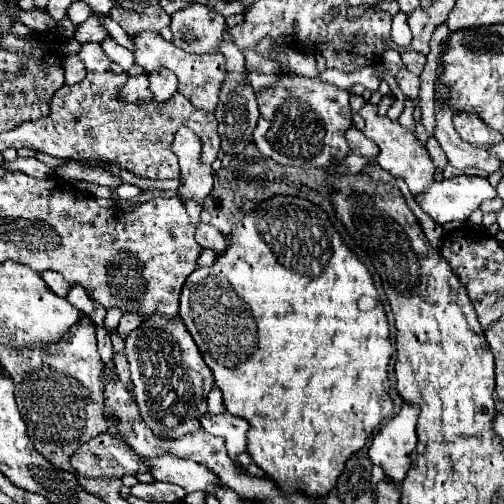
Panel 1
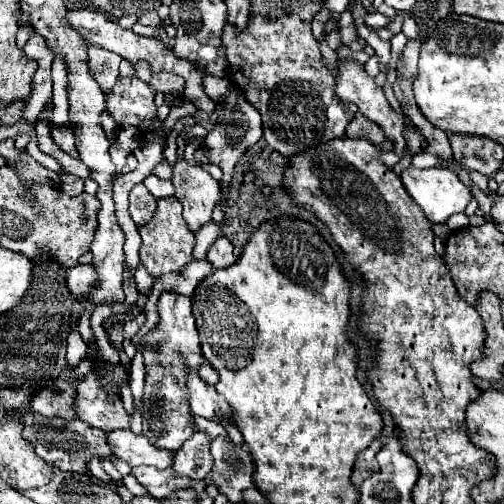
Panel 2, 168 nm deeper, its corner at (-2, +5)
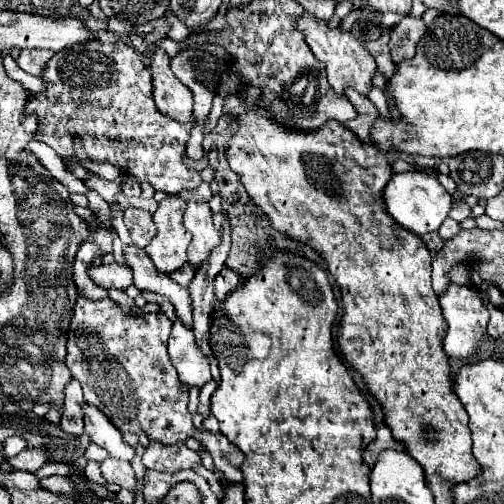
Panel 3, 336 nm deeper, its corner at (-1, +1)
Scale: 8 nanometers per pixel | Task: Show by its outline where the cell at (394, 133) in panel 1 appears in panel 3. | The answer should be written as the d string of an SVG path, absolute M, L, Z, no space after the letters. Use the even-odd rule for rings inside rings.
M302 11L296 17L296 29L304 33L304 39L310 45L316 59L320 59L326 65L328 83L336 93L344 93L346 87L354 87L362 95L368 93L368 89L372 87L372 73L376 71L376 63L370 51L362 45L362 39L354 37L350 31L342 31L340 27L328 27L326 21L318 21L318 17L310 11Z

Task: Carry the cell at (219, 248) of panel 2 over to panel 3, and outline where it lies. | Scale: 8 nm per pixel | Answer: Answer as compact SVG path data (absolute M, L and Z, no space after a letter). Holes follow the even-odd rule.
M228 269L220 271L220 275L216 277L216 297L218 297L220 301L224 301L228 293L232 293L232 291L238 289L238 283L240 283L238 277L230 277L230 279L228 279Z

